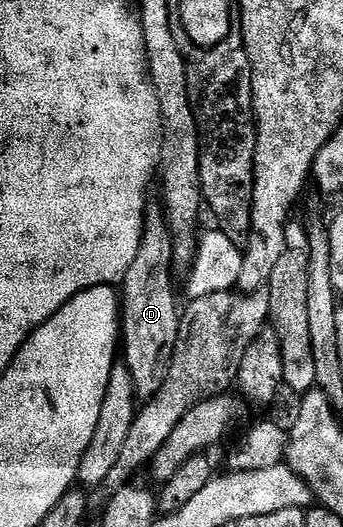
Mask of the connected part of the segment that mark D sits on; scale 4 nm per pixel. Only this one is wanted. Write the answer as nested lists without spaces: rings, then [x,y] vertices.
[[[148,209],[143,224],[141,248],[137,248],[137,260],[129,264],[129,272],[125,272],[121,283],[121,358],[129,372],[136,395],[143,400],[151,399],[161,391],[161,384],[165,384],[165,376],[169,376],[169,364],[177,348],[181,302],[179,306],[175,299],[175,282],[171,279],[171,270],[173,271],[171,229],[167,227],[162,209]]]

